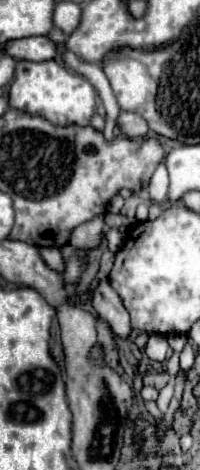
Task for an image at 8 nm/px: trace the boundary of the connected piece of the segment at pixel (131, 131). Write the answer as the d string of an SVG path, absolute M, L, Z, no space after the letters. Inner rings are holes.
M128 111L120 113L118 125L126 137L144 137L150 131L144 117L140 117L138 113L128 113Z

